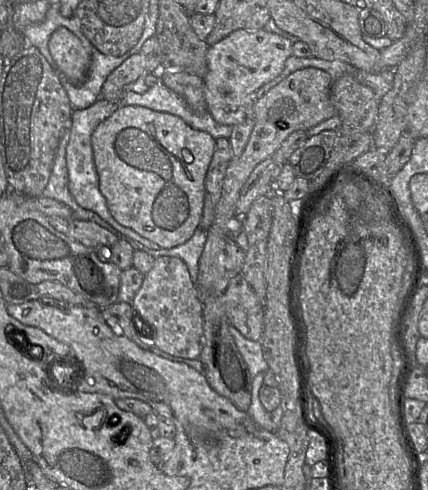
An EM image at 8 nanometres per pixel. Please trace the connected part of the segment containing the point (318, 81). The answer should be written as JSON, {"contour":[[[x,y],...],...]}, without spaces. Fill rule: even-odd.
{"contour":[[[306,67],[291,73],[255,100],[254,127],[242,155],[238,158],[233,157],[226,170],[221,198],[215,209],[213,227],[228,232],[228,224],[236,216],[236,204],[249,175],[259,163],[271,158],[292,132],[306,131],[336,115],[330,100],[332,82],[332,78],[324,70]]]}

